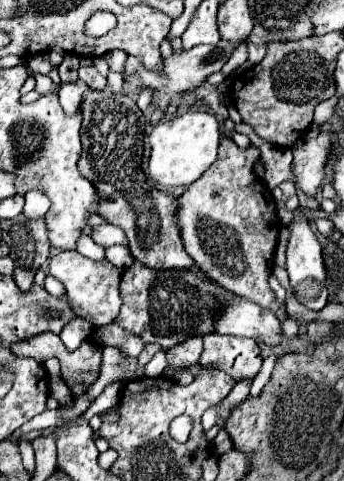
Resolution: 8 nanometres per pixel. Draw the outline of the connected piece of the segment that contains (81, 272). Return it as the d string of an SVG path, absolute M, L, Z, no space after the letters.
M59 251L49 259L49 273L59 279L69 297L71 311L89 321L93 327L103 327L115 321L121 309L121 295L119 295L119 281L121 281L121 271L113 267L107 259L103 261L91 261L83 257L77 251Z

